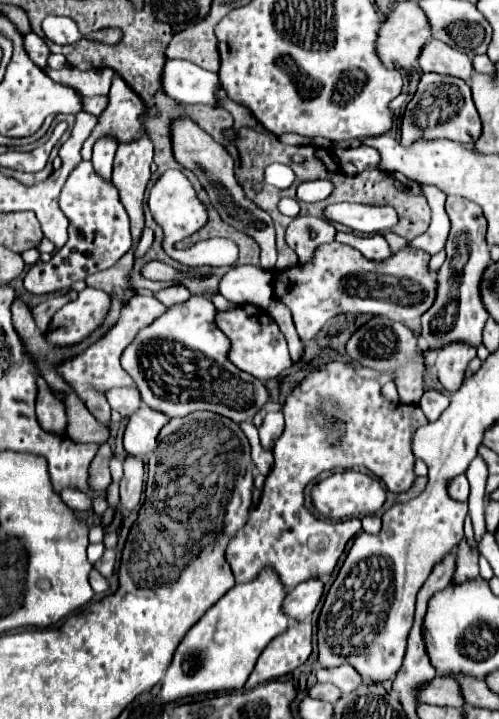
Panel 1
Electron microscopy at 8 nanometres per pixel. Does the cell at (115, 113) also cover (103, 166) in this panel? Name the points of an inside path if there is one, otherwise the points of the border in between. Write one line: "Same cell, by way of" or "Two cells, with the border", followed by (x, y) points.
Two cells, with the border (91, 161), (91, 157), (93, 156), (94, 144), (102, 136), (112, 135), (113, 137), (115, 137), (115, 139), (117, 139), (119, 143)

